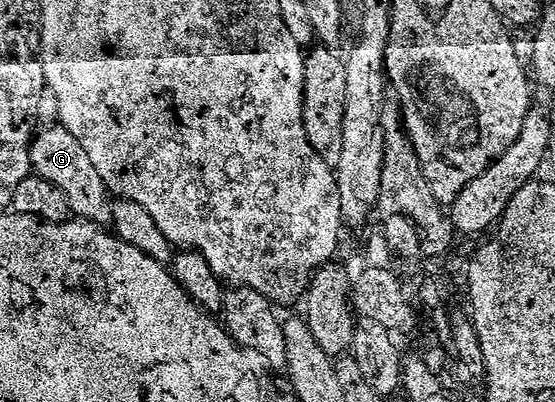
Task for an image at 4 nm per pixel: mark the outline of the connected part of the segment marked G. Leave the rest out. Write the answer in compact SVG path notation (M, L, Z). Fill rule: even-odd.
M60 123L47 125L39 130L32 136L30 145L30 163L34 174L58 185L65 193L68 212L72 216L88 218L100 225L108 224L111 219L111 197L101 181L101 175L94 168L89 153L85 152L77 137Z

